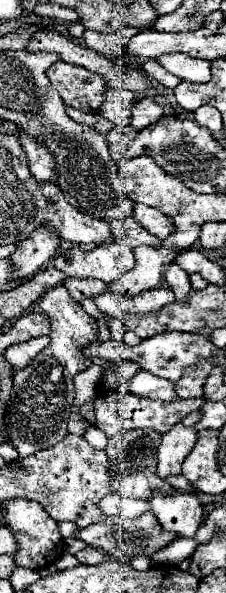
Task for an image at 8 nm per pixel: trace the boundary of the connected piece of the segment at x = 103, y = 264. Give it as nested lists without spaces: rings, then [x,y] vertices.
[[[118,242],[88,252],[72,246],[54,258],[54,266],[72,278],[98,278],[110,284],[132,270],[134,254],[130,246]]]

